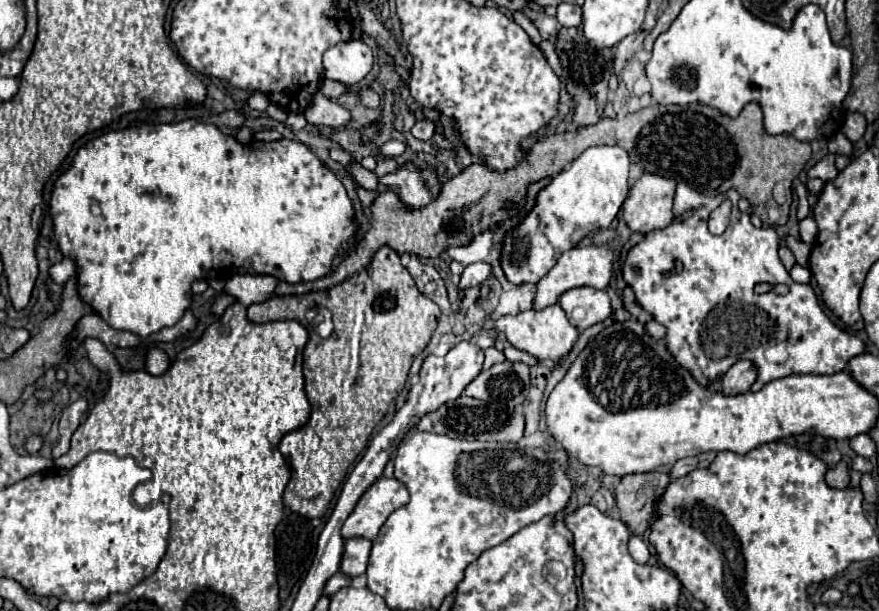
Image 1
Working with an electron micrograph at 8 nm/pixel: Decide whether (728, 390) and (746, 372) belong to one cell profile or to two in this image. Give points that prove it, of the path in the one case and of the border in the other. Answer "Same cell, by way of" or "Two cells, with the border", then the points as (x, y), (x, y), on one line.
Same cell, by way of (739, 384)

